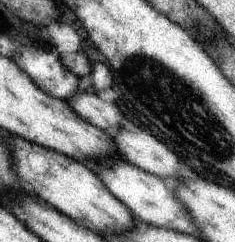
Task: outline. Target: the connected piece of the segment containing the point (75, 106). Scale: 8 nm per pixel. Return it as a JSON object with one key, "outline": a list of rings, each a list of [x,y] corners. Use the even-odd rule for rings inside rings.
{"outline":[[[96,91],[84,93],[74,92],[66,101],[73,113],[94,127],[110,131],[122,126],[122,113],[116,109],[116,104],[108,104],[100,99]]]}

